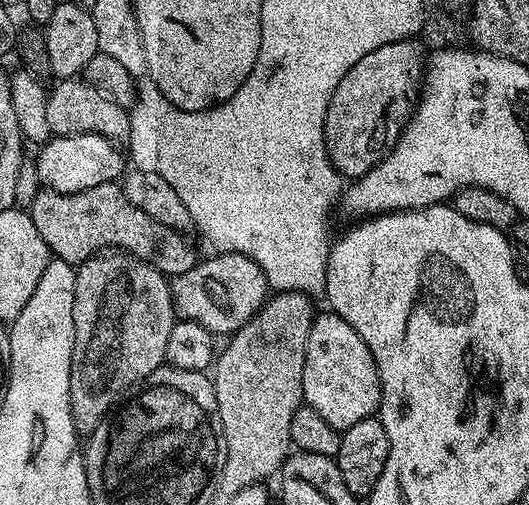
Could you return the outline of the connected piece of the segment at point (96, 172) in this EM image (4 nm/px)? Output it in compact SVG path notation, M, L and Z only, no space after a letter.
M78 133L72 137L52 136L40 149L43 150L40 151L39 157L34 158L39 184L58 193L89 191L89 187L118 182L125 173L124 150L116 142L101 135Z

